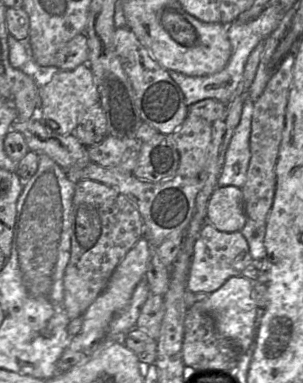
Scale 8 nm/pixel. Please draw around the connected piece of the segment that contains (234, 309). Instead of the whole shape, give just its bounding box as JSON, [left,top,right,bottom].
[204,275,257,360]

